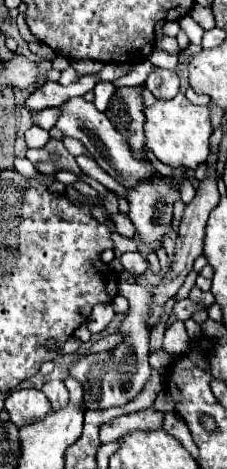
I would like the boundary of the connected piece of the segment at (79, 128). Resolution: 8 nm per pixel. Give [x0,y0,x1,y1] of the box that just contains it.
[56,96,156,180]

